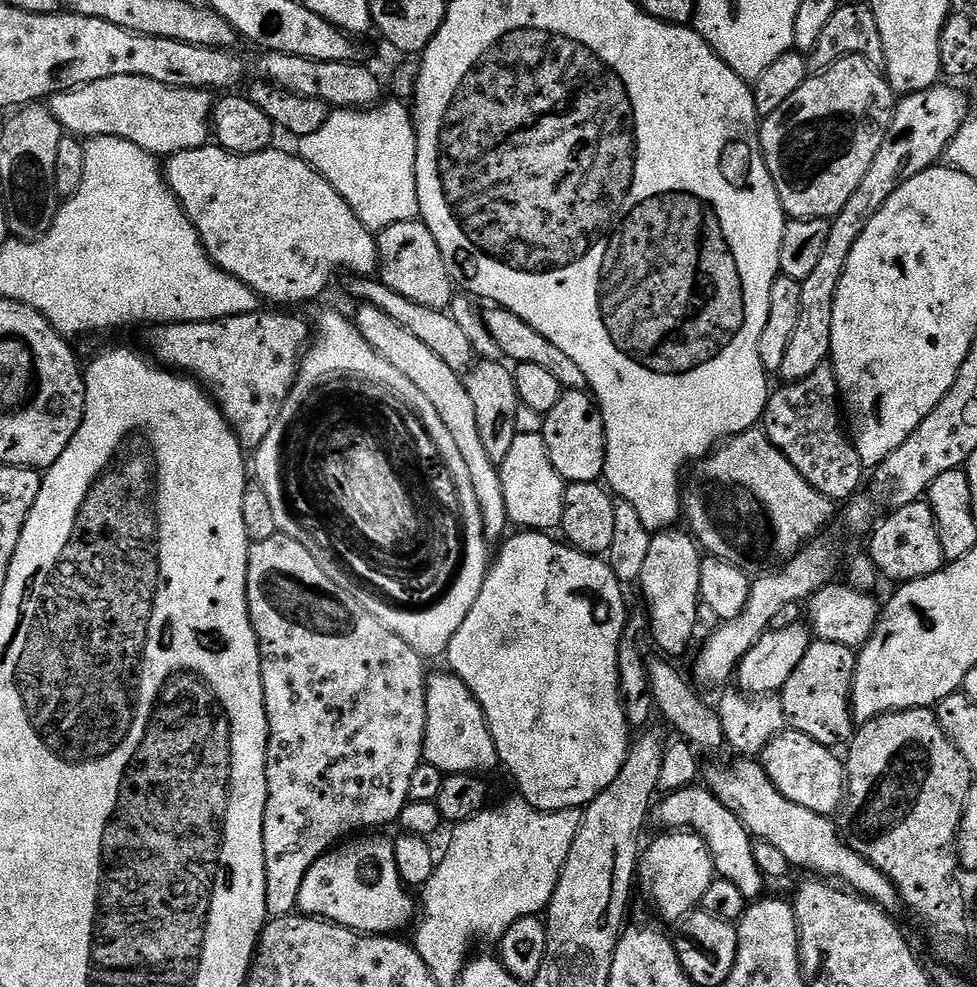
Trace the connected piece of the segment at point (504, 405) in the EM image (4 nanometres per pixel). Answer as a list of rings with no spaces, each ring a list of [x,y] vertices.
[[[484,360],[481,364],[480,361],[473,363],[464,376],[464,385],[466,390],[470,390],[470,398],[474,402],[478,435],[482,437],[486,455],[490,457],[490,462],[499,466],[506,462],[506,453],[510,451],[510,446],[518,435],[522,405],[518,398],[518,390],[514,386],[513,369],[507,363],[496,360]]]

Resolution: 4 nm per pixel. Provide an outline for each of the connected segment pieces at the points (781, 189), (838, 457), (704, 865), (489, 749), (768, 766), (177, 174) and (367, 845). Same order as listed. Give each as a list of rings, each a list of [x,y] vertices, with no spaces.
[[[847,56],[834,62],[834,66],[830,66],[825,72],[809,75],[808,81],[802,86],[798,86],[798,90],[794,90],[794,95],[784,105],[778,106],[778,110],[774,110],[774,114],[763,117],[760,125],[760,149],[764,155],[766,166],[770,170],[770,178],[778,190],[778,198],[784,207],[785,217],[793,220],[831,221],[839,214],[842,206],[846,206],[846,202],[850,202],[850,194],[854,194],[858,190],[858,186],[862,186],[862,178],[866,178],[866,170],[870,170],[874,158],[878,158],[878,150],[882,150],[882,142],[886,142],[886,134],[892,125],[897,103],[897,93],[893,92],[892,87],[888,85],[888,77],[881,69],[875,68],[870,61],[861,56]]]
[[[831,363],[818,366],[818,370],[814,370],[814,374],[807,378],[794,380],[780,387],[784,388],[778,389],[777,392],[775,389],[768,398],[768,407],[762,421],[765,434],[770,438],[770,442],[774,442],[774,446],[778,446],[778,450],[782,450],[782,454],[786,454],[786,458],[790,458],[794,468],[802,474],[802,478],[806,478],[806,482],[810,482],[810,486],[814,486],[823,496],[829,496],[833,502],[847,501],[860,484],[862,465],[858,450],[852,445],[845,421],[842,419],[840,387],[836,385],[836,375]]]
[[[668,830],[660,835],[664,836],[643,849],[638,876],[644,879],[653,902],[660,907],[661,918],[679,922],[703,905],[706,890],[710,890],[710,882],[717,879],[718,873],[706,842],[696,832]]]
[[[443,670],[435,676],[429,675],[426,685],[426,734],[424,735],[423,763],[438,766],[445,774],[457,776],[463,772],[469,774],[488,774],[492,767],[500,764],[500,755],[496,753],[494,738],[488,729],[482,706],[474,698],[474,694],[462,682],[462,678],[453,676],[451,671]]]
[[[783,730],[765,746],[762,763],[770,782],[787,800],[814,810],[814,814],[832,818],[839,813],[846,791],[846,764],[836,755],[833,749],[814,742],[814,738],[806,738],[806,734]]]
[[[205,146],[167,157],[163,169],[168,189],[196,227],[208,257],[233,281],[240,283],[241,280],[272,306],[304,304],[318,299],[327,290],[328,279],[335,268],[345,268],[348,274],[375,277],[380,259],[373,229],[360,221],[346,198],[342,198],[320,172],[315,172],[299,155],[292,153],[291,156],[288,152],[279,152],[278,148],[273,146],[266,152],[236,156],[219,146]]]
[[[364,834],[353,839],[356,840],[353,844],[337,846],[306,870],[296,903],[303,915],[330,920],[365,936],[400,934],[408,923],[408,927],[413,923],[418,904],[415,899],[412,901],[413,893],[400,880],[392,840],[376,835],[380,834]]]

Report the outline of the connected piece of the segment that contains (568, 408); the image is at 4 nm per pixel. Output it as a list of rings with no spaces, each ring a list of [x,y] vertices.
[[[561,391],[558,406],[547,412],[543,420],[542,435],[546,450],[550,454],[550,462],[554,462],[554,470],[558,470],[561,478],[568,484],[599,481],[606,462],[606,438],[604,419],[595,399],[587,391]]]

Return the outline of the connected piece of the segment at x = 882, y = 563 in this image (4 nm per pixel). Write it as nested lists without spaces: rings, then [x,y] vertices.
[[[923,499],[893,511],[879,524],[880,521],[874,528],[876,537],[872,540],[870,555],[881,577],[888,579],[889,576],[895,582],[907,582],[939,572],[944,567],[946,561],[936,529],[936,519],[932,507]]]

